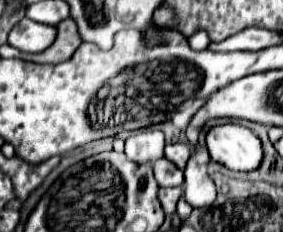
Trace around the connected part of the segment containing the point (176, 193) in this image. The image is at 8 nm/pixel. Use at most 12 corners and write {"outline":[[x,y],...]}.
{"outline":[[183,187],[159,189],[159,201],[167,215],[175,213]]}

